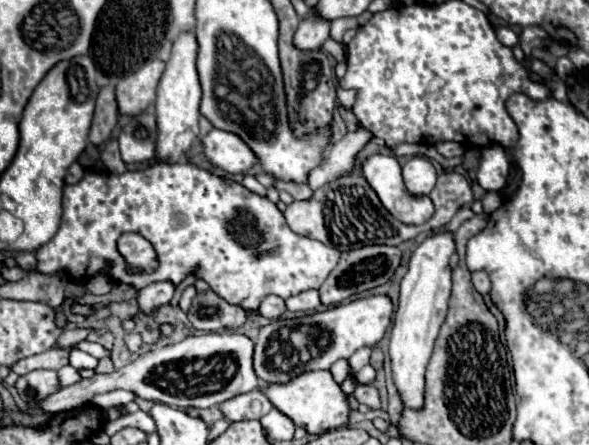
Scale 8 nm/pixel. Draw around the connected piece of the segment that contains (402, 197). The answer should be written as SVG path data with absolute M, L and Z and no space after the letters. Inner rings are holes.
M375 154L363 162L363 176L377 192L383 206L405 224L427 222L435 208L429 196L411 196L403 184L401 166L395 156Z

